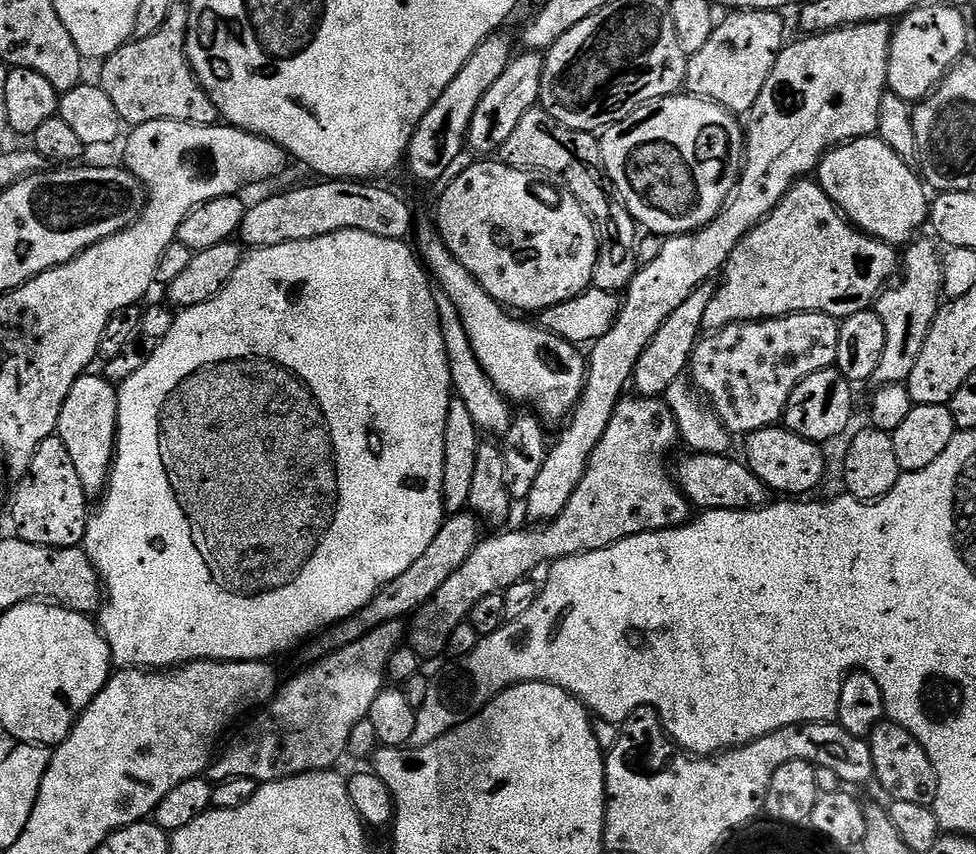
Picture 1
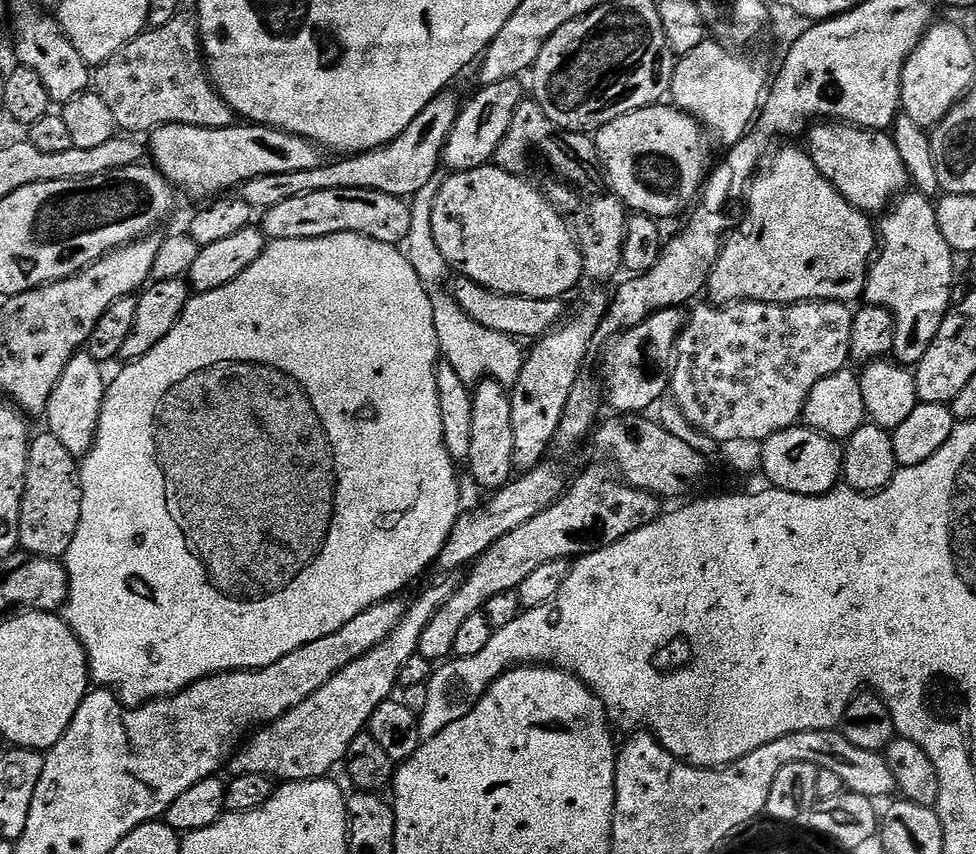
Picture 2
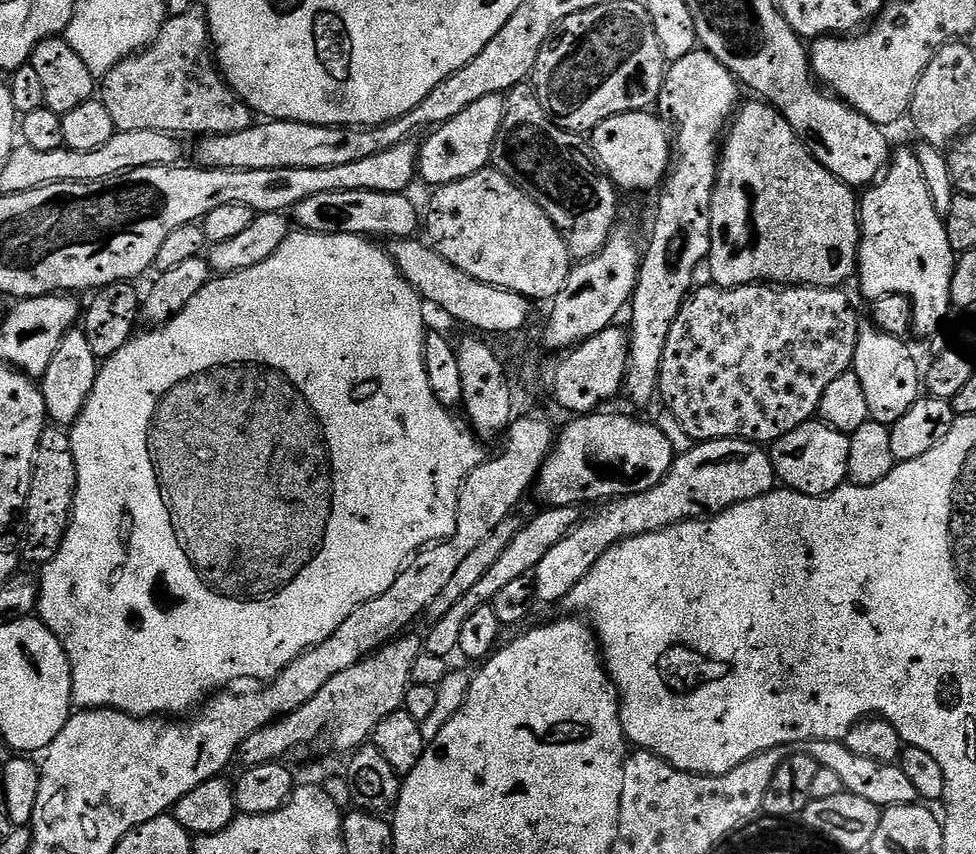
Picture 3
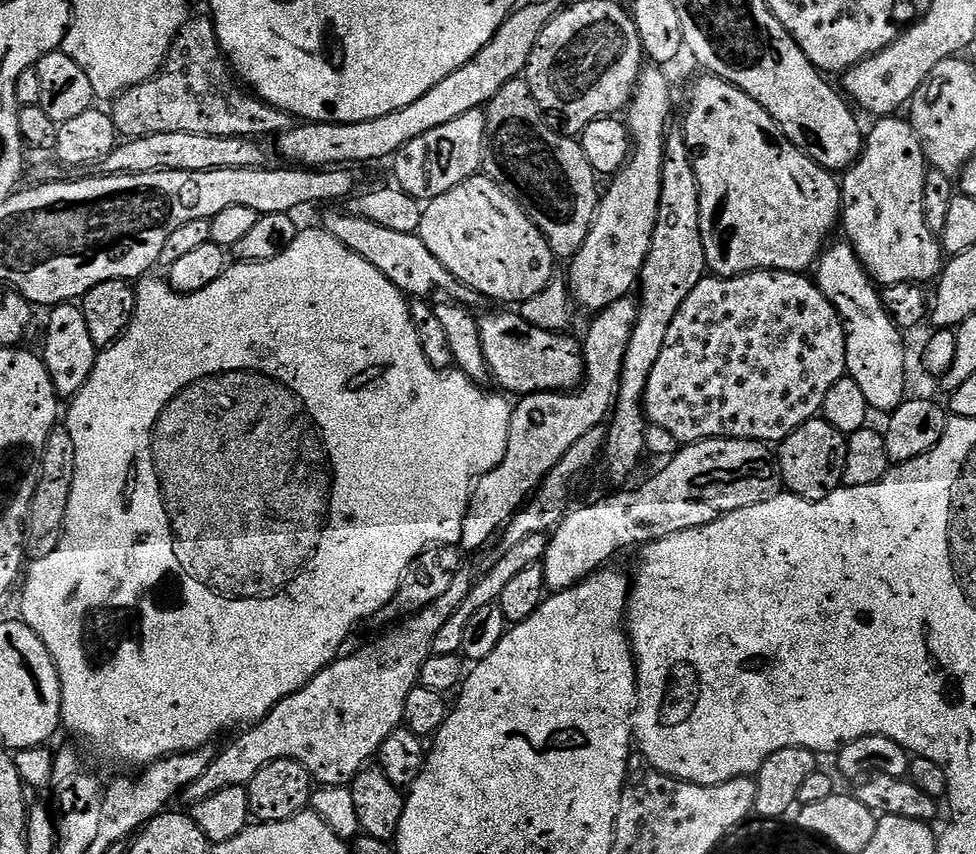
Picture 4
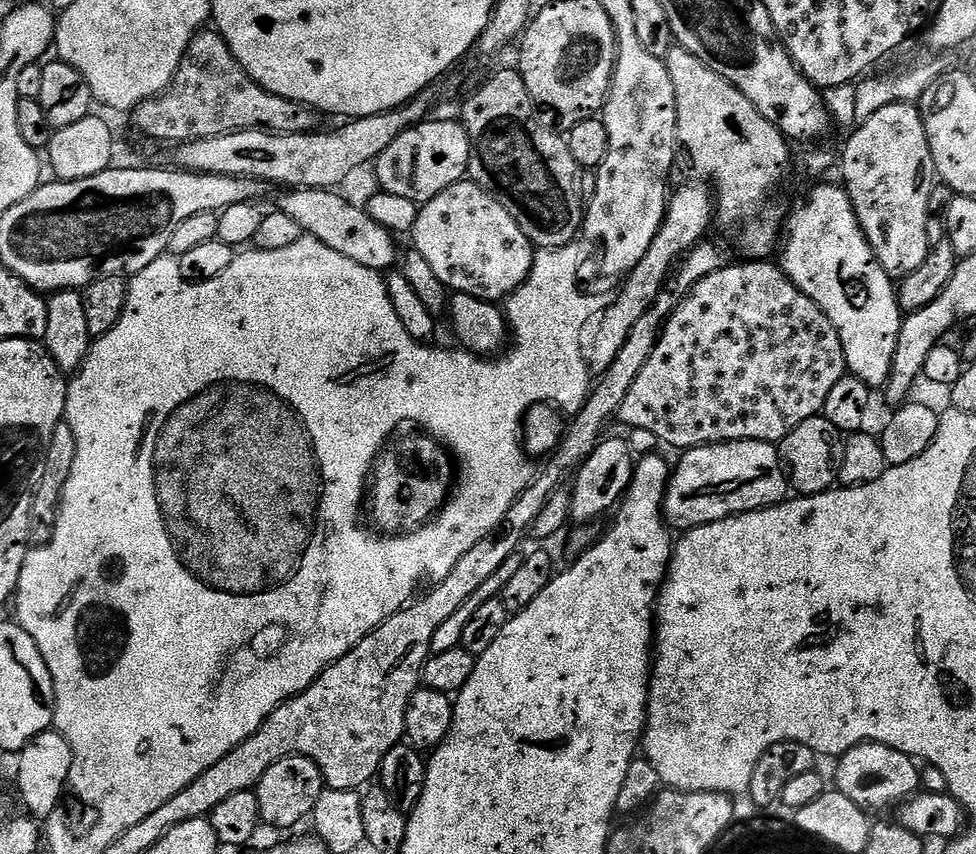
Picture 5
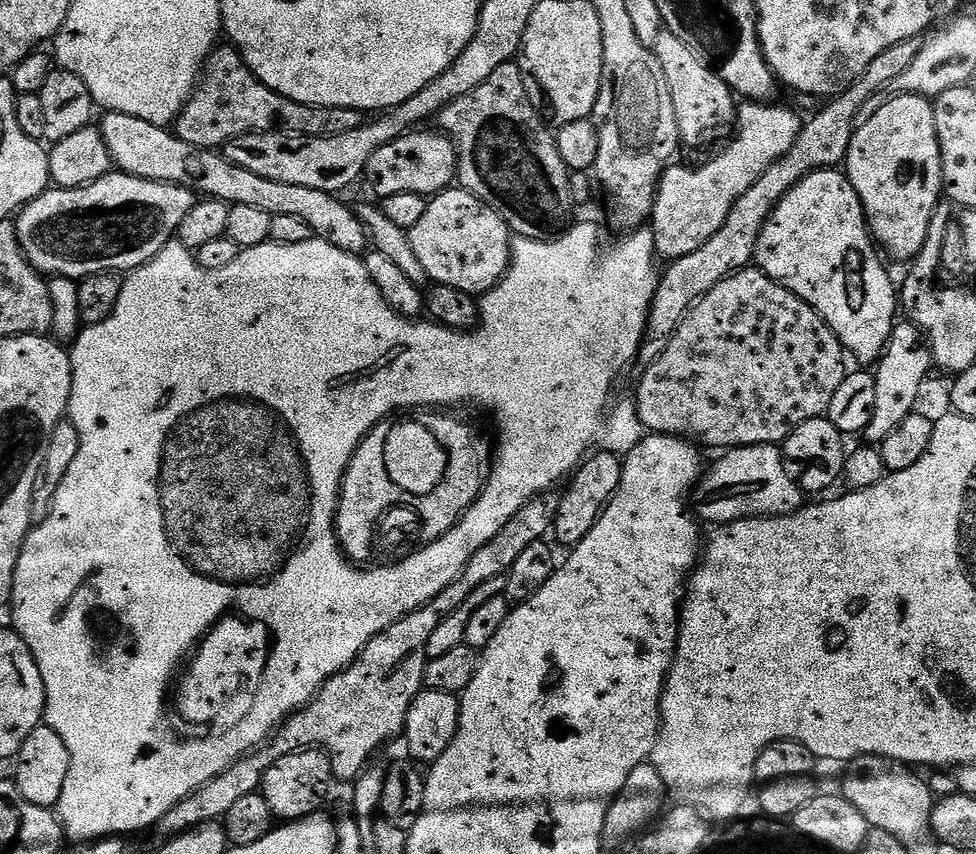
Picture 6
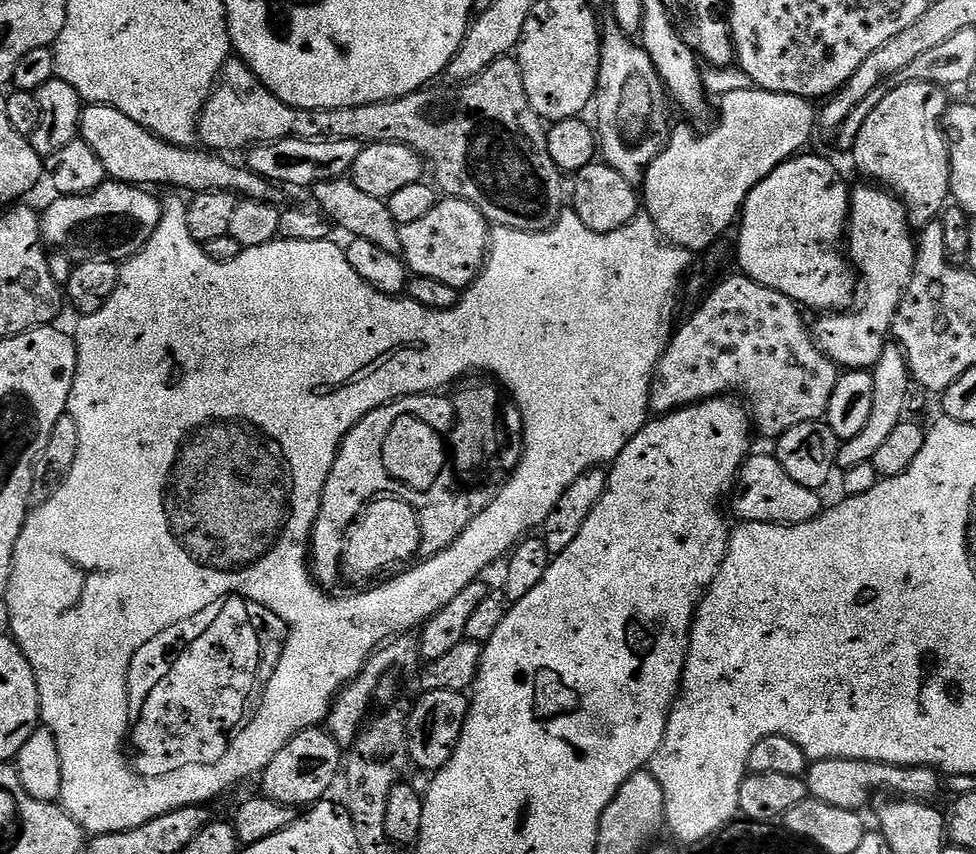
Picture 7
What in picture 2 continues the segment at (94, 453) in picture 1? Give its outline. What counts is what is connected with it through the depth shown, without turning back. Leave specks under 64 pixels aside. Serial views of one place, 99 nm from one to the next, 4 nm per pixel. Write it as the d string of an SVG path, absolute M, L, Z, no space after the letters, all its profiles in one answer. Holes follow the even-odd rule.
M81 350L70 358L70 362L66 362L66 370L62 370L62 378L58 378L58 386L54 386L54 394L50 394L48 399L47 431L52 432L54 438L58 438L58 442L62 442L62 446L66 446L66 450L70 450L70 454L77 458L87 456L93 442L96 440L96 431L98 430L98 422L102 414L102 402L106 391L104 371L102 365L88 351Z

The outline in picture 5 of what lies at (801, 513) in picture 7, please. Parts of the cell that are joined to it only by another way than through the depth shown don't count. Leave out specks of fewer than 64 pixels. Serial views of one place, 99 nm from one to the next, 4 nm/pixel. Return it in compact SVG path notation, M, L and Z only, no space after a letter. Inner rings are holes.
M735 440L729 444L707 444L705 448L690 448L681 456L684 457L677 468L675 465L668 481L668 493L664 496L664 518L673 529L697 528L731 516L741 516L743 512L757 512L759 508L784 503L789 495L790 480L776 444Z

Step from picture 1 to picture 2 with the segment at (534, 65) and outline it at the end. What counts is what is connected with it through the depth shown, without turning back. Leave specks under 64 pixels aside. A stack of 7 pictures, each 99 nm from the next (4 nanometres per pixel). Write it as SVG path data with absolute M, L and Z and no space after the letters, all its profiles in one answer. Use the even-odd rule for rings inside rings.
M516 80L486 84L479 90L481 92L469 104L465 103L461 107L460 116L454 122L454 130L450 130L442 161L449 173L485 167L495 157L502 138L506 138L506 130L510 130L510 118L514 118L514 110L526 98L525 85L523 88Z

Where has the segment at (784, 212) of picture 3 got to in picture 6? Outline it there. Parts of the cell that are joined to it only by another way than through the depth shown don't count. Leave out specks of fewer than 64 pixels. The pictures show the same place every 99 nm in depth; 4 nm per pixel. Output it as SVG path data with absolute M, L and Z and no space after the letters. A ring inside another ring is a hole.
M661 30L650 47L662 66L662 74L666 74L666 86L674 102L681 145L706 147L727 124L729 127L733 123L738 104L732 89L722 82L720 75L707 62L700 60L698 54L690 50L690 46L686 46L686 42L682 42L682 38L674 38L672 32Z

